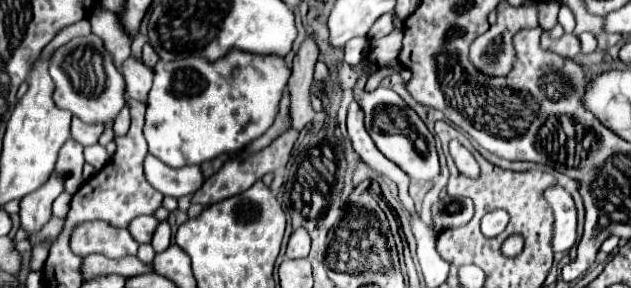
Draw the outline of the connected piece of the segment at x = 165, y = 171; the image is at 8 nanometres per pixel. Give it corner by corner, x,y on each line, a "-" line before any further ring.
148,154
144,160
144,176
152,184
152,188
162,192
164,196
174,196
174,198
194,194
204,182
200,166
170,168
152,154

